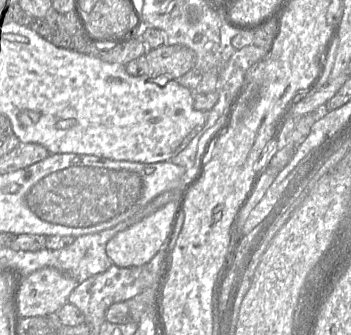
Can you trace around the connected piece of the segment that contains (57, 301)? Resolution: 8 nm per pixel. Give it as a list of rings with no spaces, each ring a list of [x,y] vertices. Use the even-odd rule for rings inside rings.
[[[43,268],[25,277],[18,296],[19,318],[57,313],[79,283],[55,268]]]

